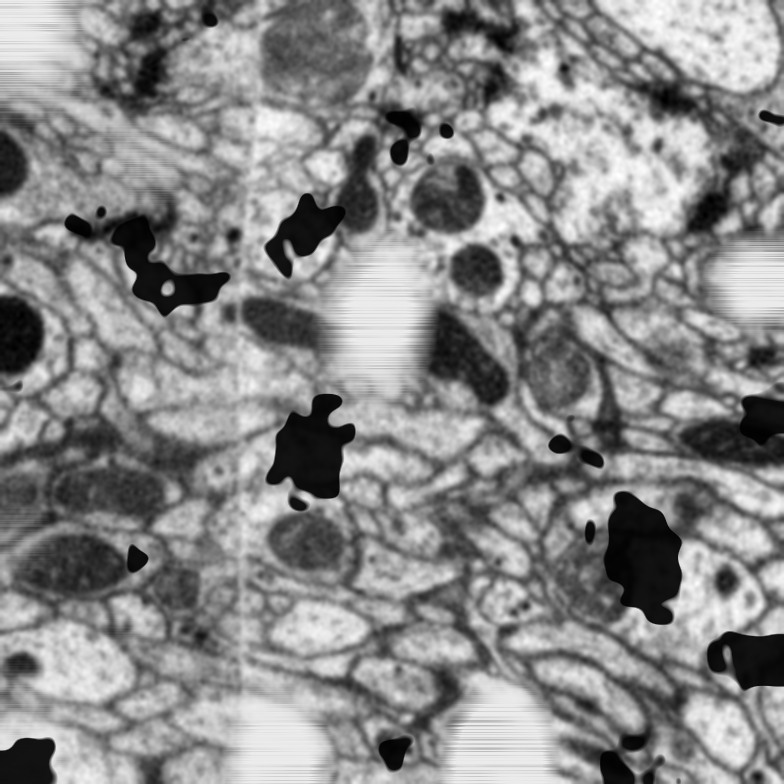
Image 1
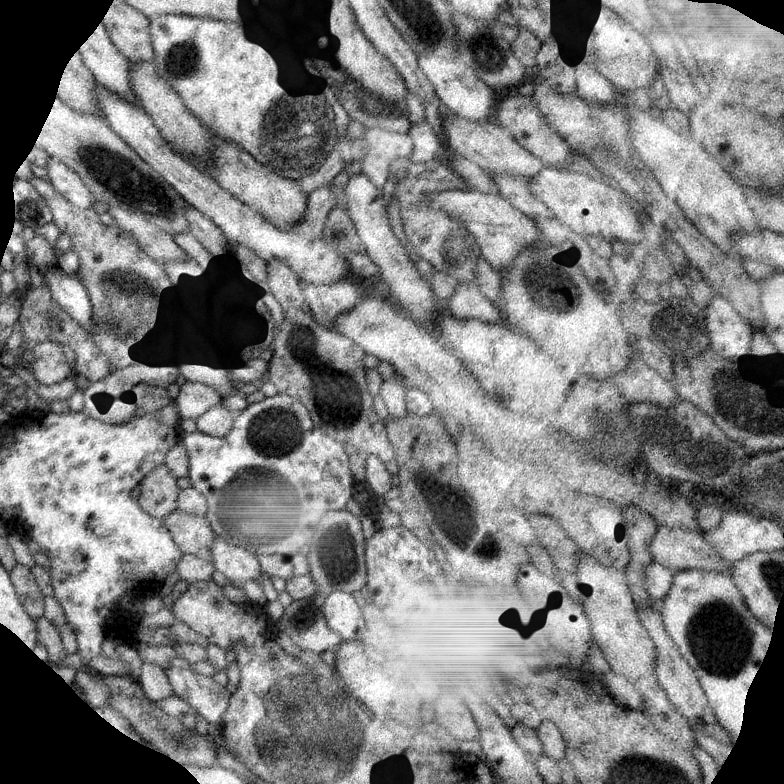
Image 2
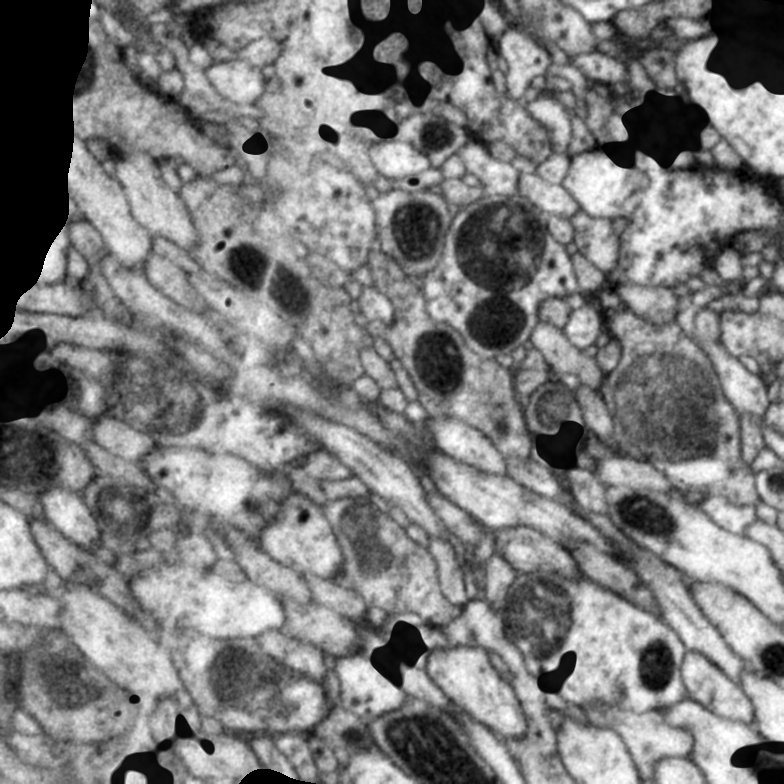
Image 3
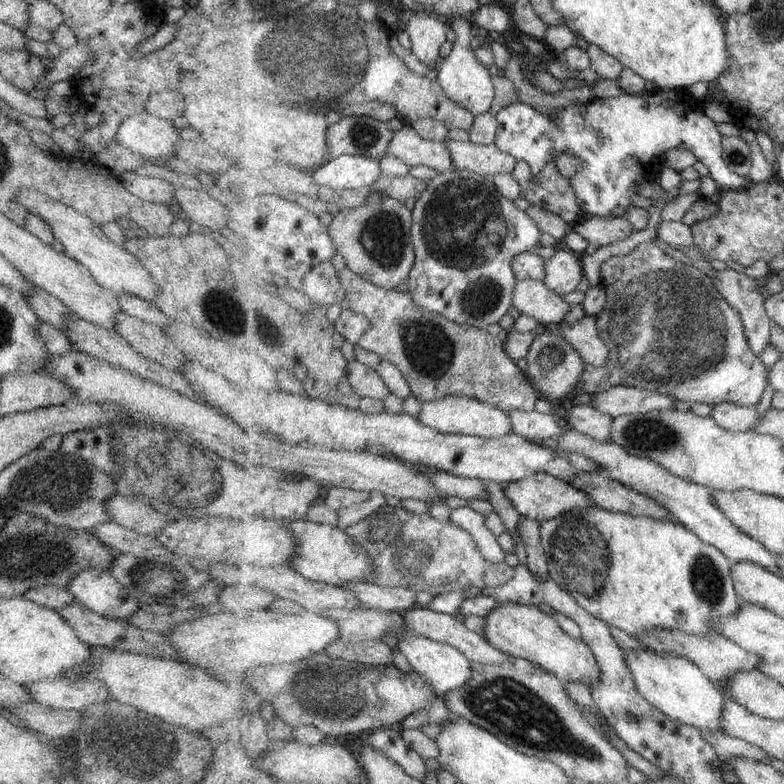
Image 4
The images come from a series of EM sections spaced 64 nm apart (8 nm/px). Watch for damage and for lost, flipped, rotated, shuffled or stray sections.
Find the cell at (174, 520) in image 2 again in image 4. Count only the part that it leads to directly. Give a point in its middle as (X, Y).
(491, 160)

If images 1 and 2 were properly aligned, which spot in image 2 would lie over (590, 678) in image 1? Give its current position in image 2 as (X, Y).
(351, 47)

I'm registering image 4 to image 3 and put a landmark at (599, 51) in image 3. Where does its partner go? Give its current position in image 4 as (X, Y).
(491, 2)

